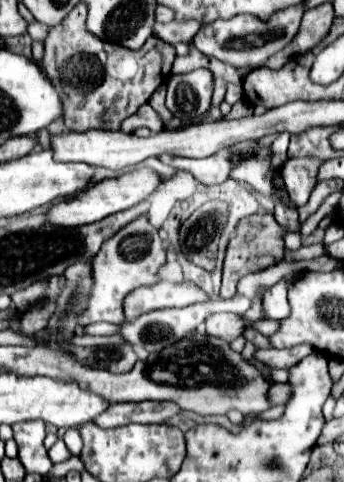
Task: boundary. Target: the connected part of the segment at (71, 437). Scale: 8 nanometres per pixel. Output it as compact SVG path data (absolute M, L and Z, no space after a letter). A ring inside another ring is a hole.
M67 429L65 435L63 435L63 441L65 441L65 445L69 447L69 451L71 451L73 455L79 455L83 443L81 443L81 435L79 435L77 429Z

